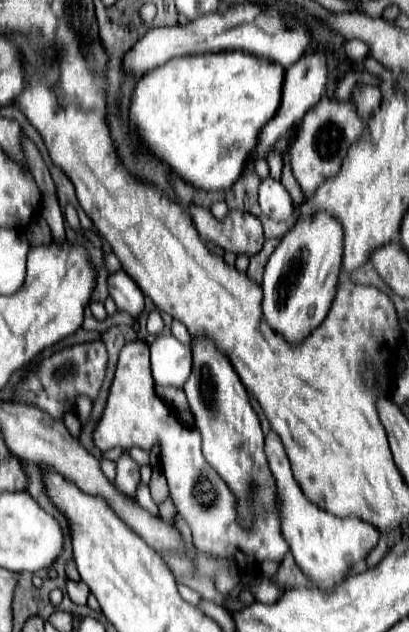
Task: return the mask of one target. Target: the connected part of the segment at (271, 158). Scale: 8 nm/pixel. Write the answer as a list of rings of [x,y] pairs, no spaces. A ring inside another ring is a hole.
[[[271,151],[271,153],[267,155],[267,163],[269,163],[269,169],[271,169],[271,177],[273,177],[273,179],[279,179],[279,177],[281,177],[281,167],[283,167],[281,155],[275,153],[275,151]]]

